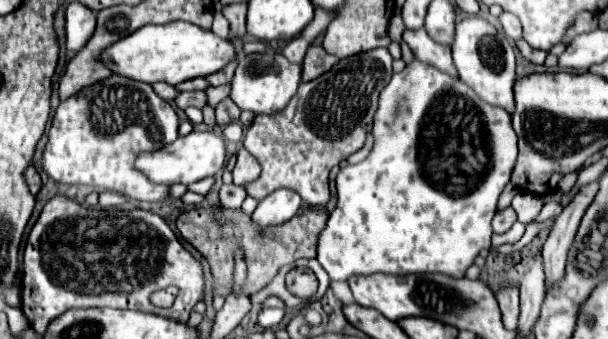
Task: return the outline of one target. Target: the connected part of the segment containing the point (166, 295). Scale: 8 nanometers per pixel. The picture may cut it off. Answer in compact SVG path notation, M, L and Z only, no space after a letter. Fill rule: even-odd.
M168 287L156 292L156 296L152 296L152 304L156 304L156 306L162 306L162 308L170 307L174 303L177 295L178 289L175 287Z

